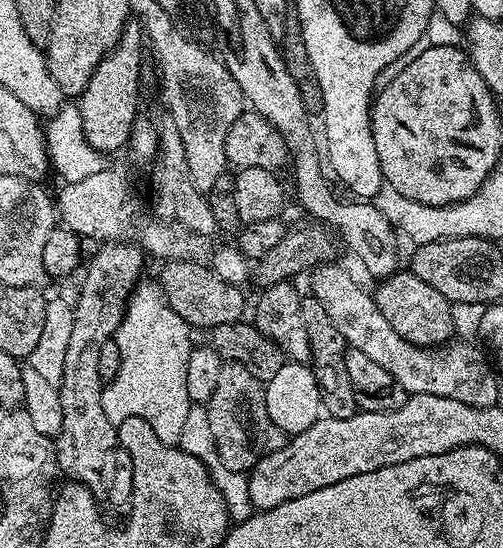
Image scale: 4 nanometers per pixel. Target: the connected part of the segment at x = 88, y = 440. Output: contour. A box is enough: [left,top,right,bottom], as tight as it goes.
[55,241,147,508]

